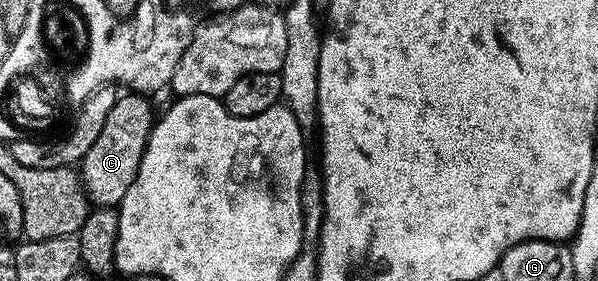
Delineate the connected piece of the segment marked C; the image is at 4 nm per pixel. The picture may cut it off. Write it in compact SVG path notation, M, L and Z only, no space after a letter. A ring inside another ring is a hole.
M145 93L118 94L114 108L107 115L107 125L103 125L103 133L99 133L95 145L91 145L91 149L87 149L87 153L81 158L79 174L90 204L116 208L123 201L123 197L127 197L127 189L131 189L131 181L135 181L135 175L139 173L139 163L143 161L149 135L153 132L155 114L153 115L153 107L149 104L149 99L150 96Z

